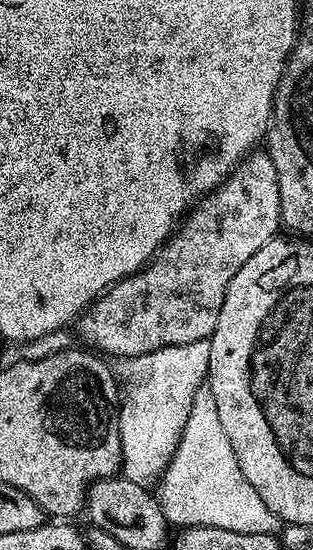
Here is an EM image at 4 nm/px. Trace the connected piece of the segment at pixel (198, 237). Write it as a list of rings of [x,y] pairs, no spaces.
[[[253,150],[215,192],[208,193],[199,206],[187,213],[178,230],[173,231],[159,252],[139,272],[113,284],[80,313],[74,324],[75,335],[80,335],[85,345],[93,344],[88,346],[101,348],[96,350],[109,352],[104,354],[115,358],[144,355],[171,344],[209,339],[214,326],[218,326],[218,314],[234,274],[238,274],[238,270],[246,266],[246,262],[250,262],[266,242],[276,237],[281,228],[278,170],[274,170],[274,162],[267,151]]]

